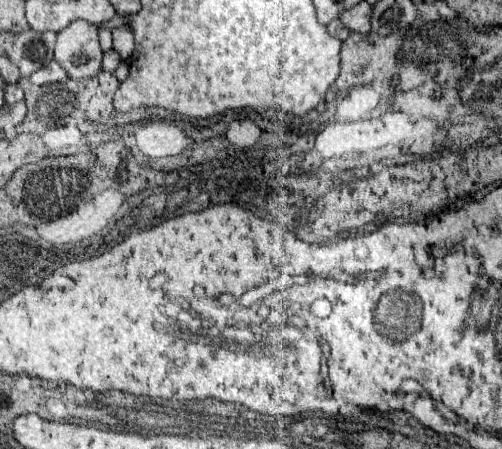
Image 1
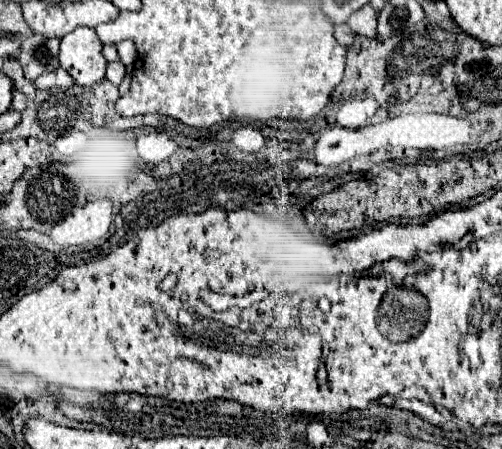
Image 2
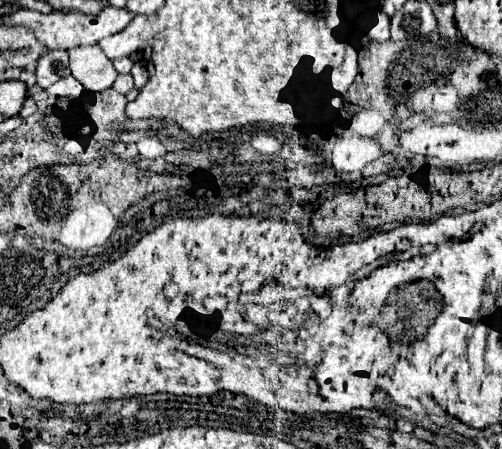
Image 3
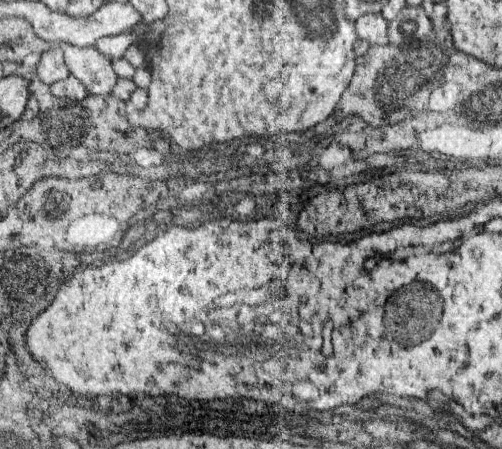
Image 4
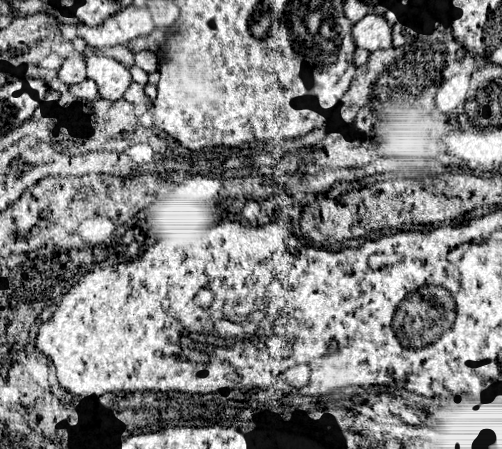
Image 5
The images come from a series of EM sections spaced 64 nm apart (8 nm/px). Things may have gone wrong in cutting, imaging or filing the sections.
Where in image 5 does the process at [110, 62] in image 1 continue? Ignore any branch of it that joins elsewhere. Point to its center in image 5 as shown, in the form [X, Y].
[136, 94]

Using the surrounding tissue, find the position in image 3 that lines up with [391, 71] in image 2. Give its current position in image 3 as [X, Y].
[398, 73]

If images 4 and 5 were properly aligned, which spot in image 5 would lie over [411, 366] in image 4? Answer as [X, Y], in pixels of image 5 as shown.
[414, 366]

